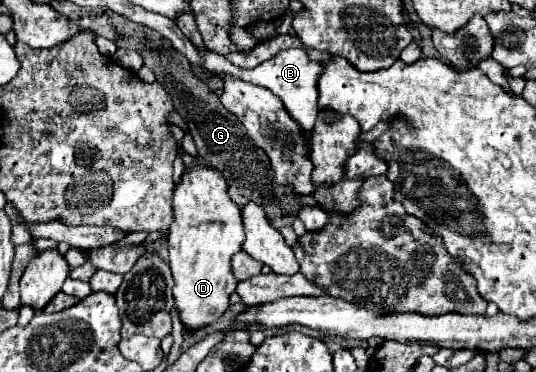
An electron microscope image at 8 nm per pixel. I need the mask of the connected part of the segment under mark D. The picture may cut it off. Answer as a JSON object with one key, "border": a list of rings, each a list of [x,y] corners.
{"border":[[[196,156],[192,166],[184,168],[172,196],[174,222],[168,234],[170,270],[174,276],[174,304],[188,328],[200,328],[216,322],[228,308],[228,298],[236,288],[230,270],[230,258],[242,248],[240,208],[228,196],[224,174]]]}

